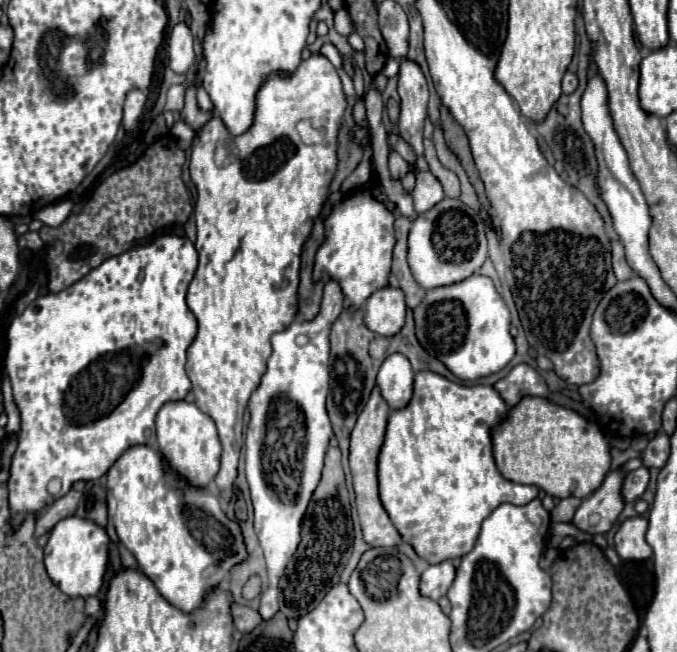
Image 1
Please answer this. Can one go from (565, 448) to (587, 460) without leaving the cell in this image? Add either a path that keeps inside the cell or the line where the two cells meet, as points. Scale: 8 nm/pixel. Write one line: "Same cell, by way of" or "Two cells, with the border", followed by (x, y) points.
Same cell, by way of (574, 463)

